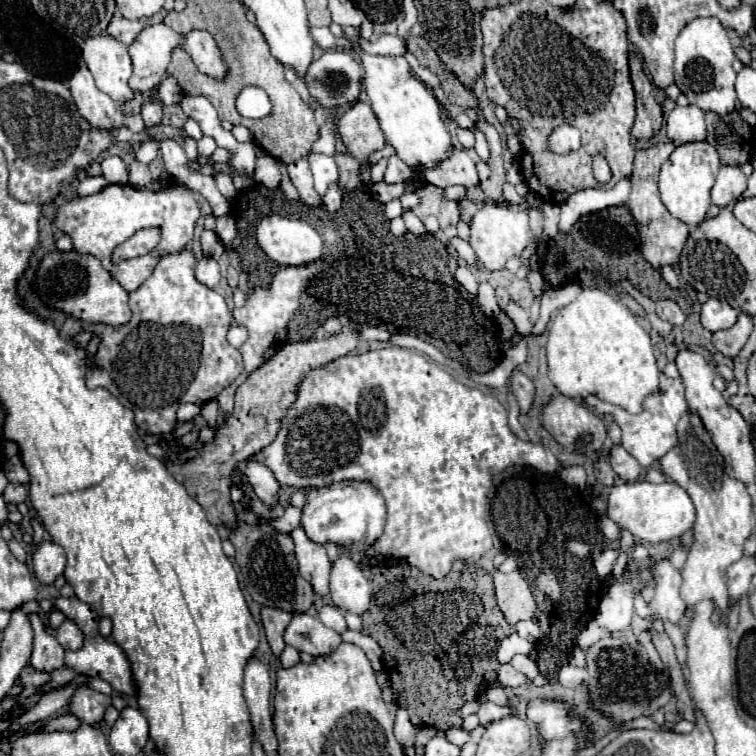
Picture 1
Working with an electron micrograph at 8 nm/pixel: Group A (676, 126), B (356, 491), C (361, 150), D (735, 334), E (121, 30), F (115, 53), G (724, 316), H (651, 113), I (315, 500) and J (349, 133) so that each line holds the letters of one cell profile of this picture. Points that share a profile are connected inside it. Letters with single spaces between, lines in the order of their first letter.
A
B I
C J
D
E
F
G
H

